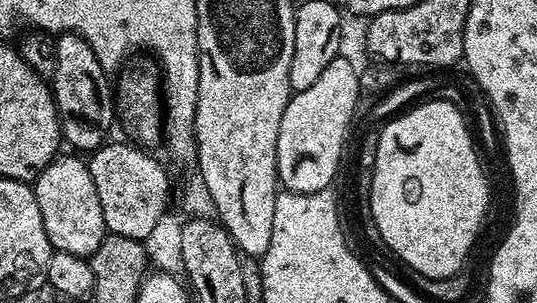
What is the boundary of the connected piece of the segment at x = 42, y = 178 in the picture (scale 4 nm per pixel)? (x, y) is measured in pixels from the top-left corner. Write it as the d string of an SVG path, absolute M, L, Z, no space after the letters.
M71 152L60 153L35 177L33 189L37 196L37 208L41 208L45 236L49 236L55 250L87 258L99 247L105 236L101 200L97 200L97 187L82 157Z

